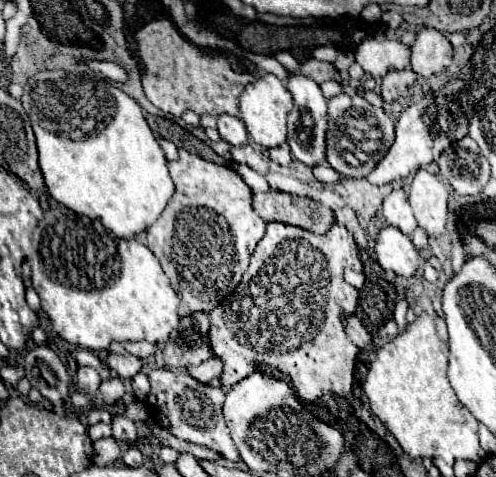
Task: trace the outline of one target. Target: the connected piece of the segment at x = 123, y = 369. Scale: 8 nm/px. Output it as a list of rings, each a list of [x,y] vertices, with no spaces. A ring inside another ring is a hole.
[[[109,355],[107,357],[109,369],[115,369],[121,379],[131,379],[141,371],[141,359],[133,355]]]

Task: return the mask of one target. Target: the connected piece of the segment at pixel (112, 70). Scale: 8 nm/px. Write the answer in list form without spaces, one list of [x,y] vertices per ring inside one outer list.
[[[91,61],[91,63],[89,63],[89,67],[91,67],[93,71],[103,73],[105,77],[109,77],[109,79],[113,79],[113,81],[125,81],[125,79],[127,79],[125,69],[123,69],[121,65],[117,65],[117,63],[107,63],[107,61]]]

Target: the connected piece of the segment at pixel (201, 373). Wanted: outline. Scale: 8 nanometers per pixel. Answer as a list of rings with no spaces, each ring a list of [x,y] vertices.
[[[213,357],[209,361],[203,361],[197,367],[189,367],[189,375],[195,377],[197,381],[201,381],[201,383],[209,383],[211,379],[219,377],[221,371],[223,371],[223,361],[217,359],[217,357]]]

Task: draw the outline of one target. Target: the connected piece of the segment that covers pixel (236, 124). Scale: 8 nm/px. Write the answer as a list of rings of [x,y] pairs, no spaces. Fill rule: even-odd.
[[[221,115],[219,117],[219,135],[231,145],[245,145],[247,143],[247,129],[239,117]]]

